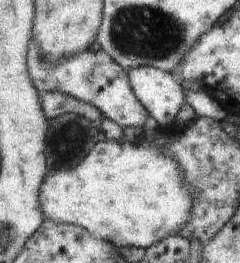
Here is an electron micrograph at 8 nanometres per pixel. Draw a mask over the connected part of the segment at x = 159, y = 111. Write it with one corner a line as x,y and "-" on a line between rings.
140,66
129,70
137,96
162,127
175,126
179,113
189,102
184,83
174,73

